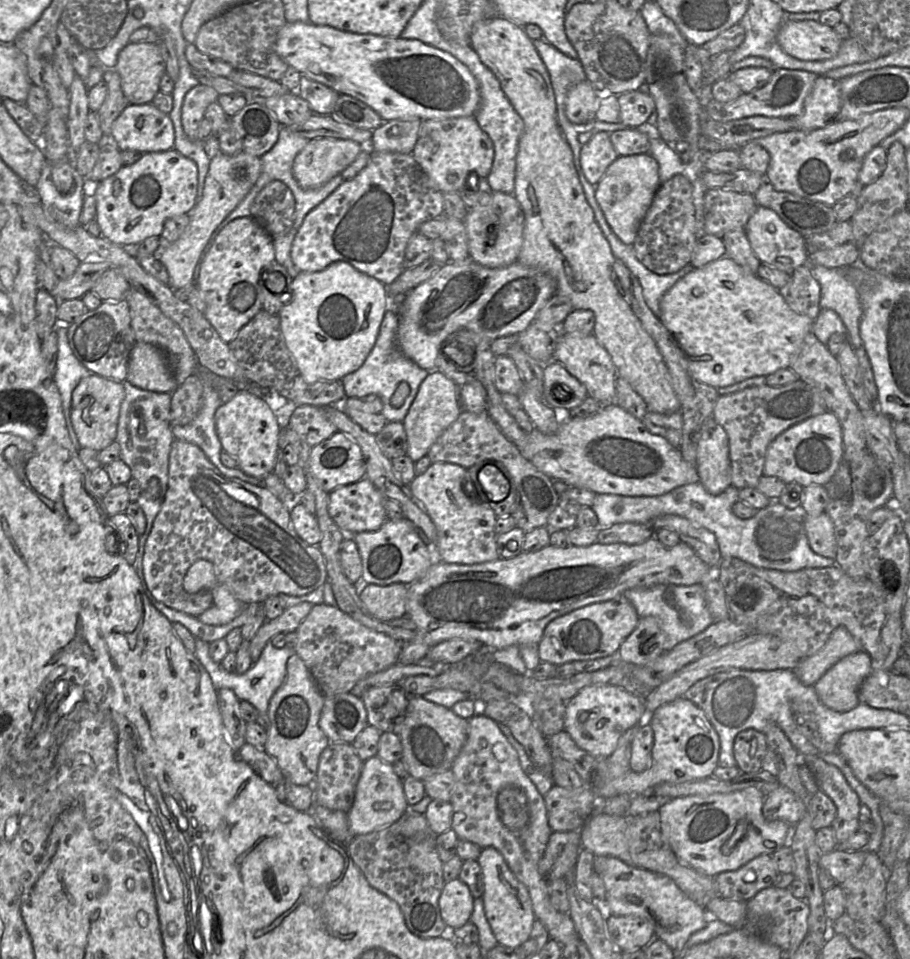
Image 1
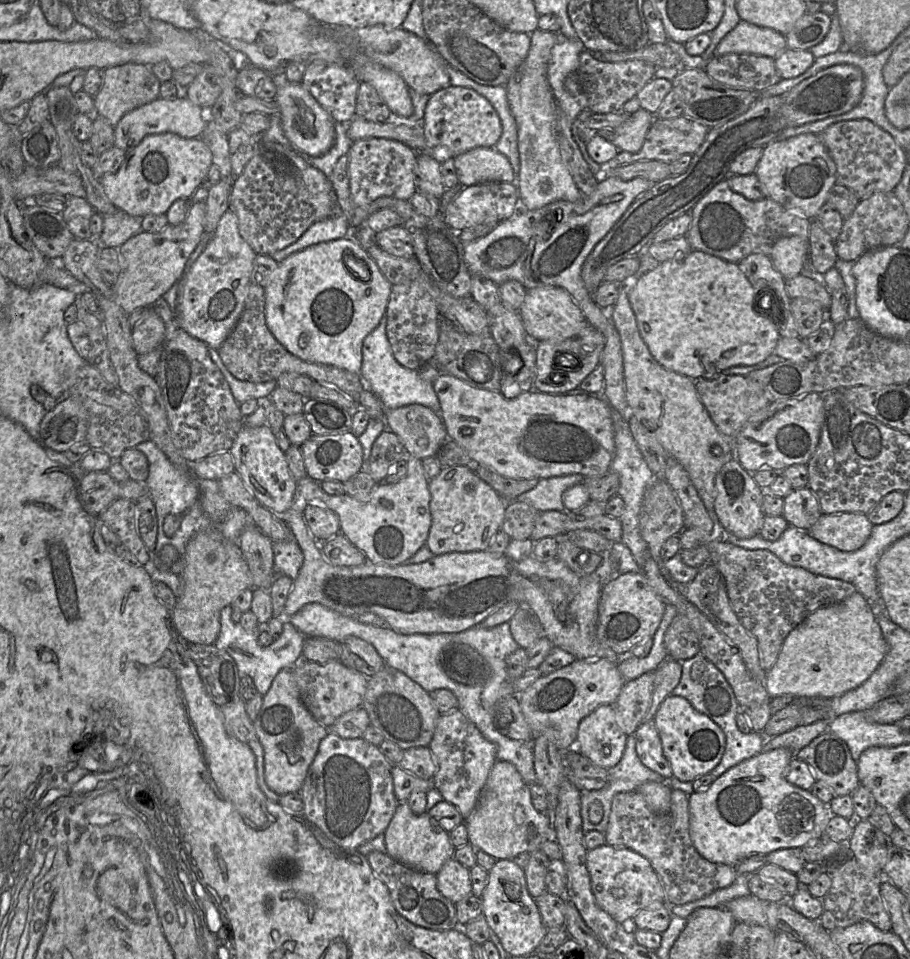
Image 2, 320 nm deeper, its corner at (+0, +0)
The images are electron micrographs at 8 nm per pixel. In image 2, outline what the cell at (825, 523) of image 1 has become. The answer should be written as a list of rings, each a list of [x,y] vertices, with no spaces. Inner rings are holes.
[[[809,487],[792,490],[784,499],[783,517],[789,525],[808,531],[823,514]]]

